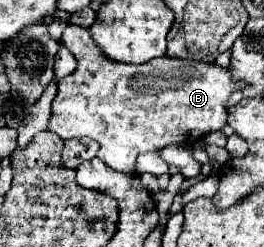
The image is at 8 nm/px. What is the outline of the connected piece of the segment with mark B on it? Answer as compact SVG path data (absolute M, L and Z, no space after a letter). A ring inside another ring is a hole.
M66 26L62 34L62 44L66 46L78 66L76 70L58 80L58 96L52 102L52 116L48 120L48 130L58 134L62 140L70 138L94 138L104 150L104 164L112 166L118 172L136 174L136 158L144 152L156 152L164 144L192 144L210 130L220 130L226 124L226 100L234 90L242 90L242 84L232 78L228 68L216 64L200 64L196 60L178 60L178 58L156 58L140 68L132 64L116 64L100 54L100 48L92 44L92 36L86 28Z

